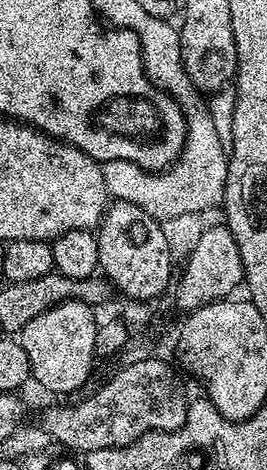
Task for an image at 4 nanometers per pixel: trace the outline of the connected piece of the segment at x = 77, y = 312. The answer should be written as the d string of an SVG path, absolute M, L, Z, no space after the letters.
M76 299L59 302L33 317L17 334L17 340L29 356L31 377L51 394L71 394L87 382L95 357L95 314L90 305Z

